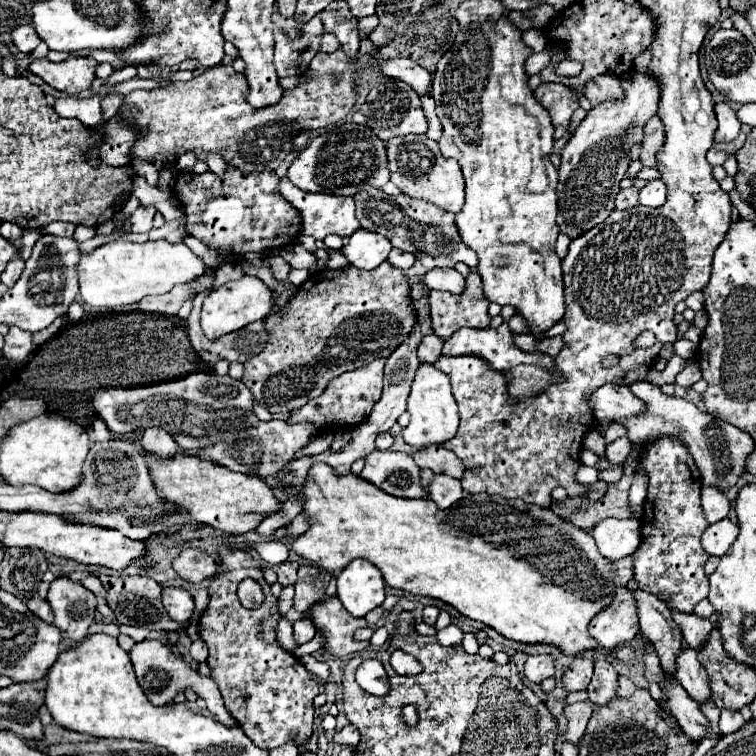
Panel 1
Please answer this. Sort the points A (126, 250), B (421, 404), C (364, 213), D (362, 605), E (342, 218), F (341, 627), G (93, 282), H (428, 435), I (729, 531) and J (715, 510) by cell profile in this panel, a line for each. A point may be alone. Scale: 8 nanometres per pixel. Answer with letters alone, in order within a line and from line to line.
A G
B H
C
D
E
F
I
J

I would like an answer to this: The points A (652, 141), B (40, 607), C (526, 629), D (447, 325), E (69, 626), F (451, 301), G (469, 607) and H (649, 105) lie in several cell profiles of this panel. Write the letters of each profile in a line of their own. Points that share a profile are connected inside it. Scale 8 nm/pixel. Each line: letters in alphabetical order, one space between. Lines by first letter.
A
B
C G
D F
E
H

